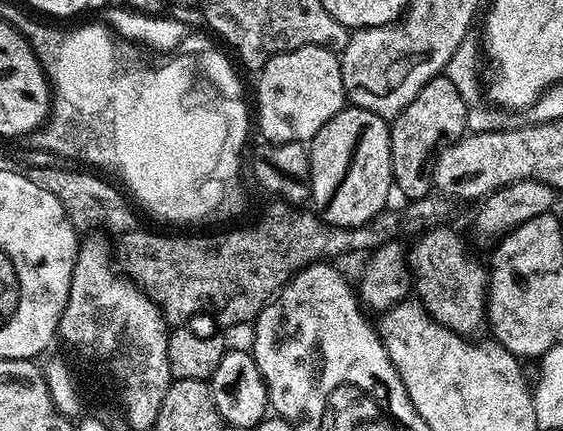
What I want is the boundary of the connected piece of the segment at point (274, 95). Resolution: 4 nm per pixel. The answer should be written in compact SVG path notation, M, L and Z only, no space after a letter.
M299 47L293 51L283 51L270 61L260 72L256 83L256 107L254 103L254 119L260 122L260 131L263 138L270 143L303 143L307 144L334 117L346 106L346 96L342 83L342 69L340 57L330 47Z

